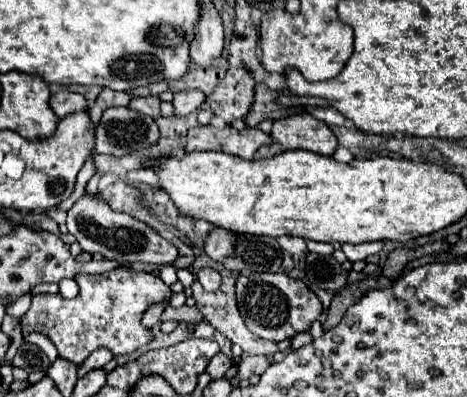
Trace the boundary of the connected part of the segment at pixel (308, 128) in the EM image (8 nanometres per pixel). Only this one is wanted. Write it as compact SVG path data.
M307 112L275 120L271 140L271 146L259 148L261 158L271 158L279 152L295 148L317 152L323 156L333 156L333 152L337 150L337 138L331 128Z

